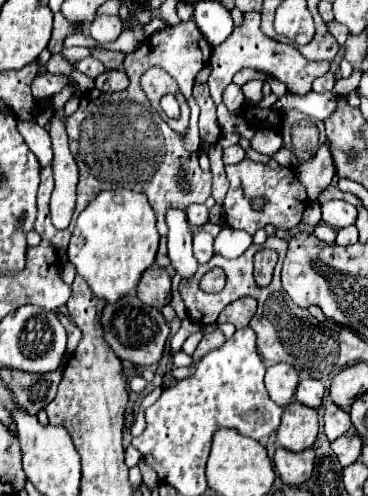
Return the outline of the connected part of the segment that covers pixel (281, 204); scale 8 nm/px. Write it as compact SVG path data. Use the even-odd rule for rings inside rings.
M243 159L237 165L225 165L225 173L229 179L229 191L227 191L223 209L225 209L225 223L229 227L243 229L255 235L255 231L263 229L267 223L285 231L295 229L299 225L303 209L307 205L307 191L299 183L293 167L279 165L277 161L255 163L251 159ZM257 197L265 201L261 209L253 207L253 199Z

